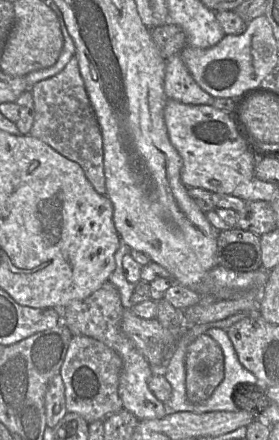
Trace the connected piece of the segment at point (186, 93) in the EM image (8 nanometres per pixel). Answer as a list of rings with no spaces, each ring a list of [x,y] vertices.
[[[180,53],[166,59],[164,91],[168,99],[189,105],[212,105],[214,100],[194,80]]]

